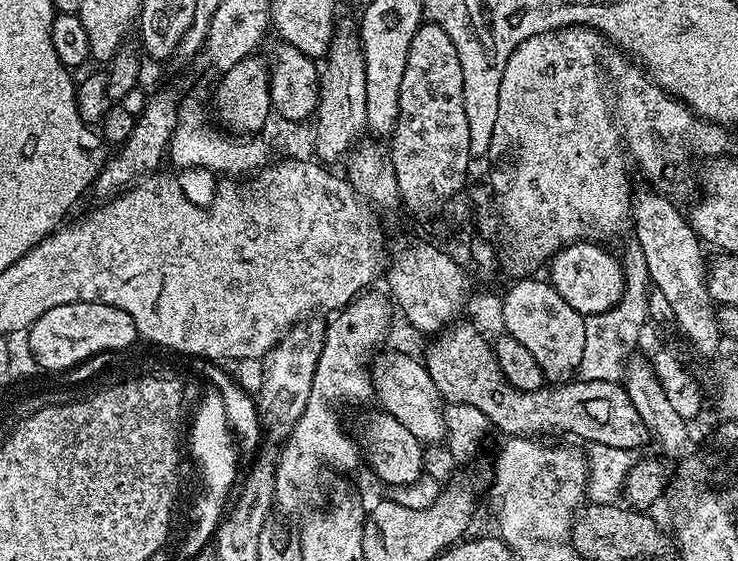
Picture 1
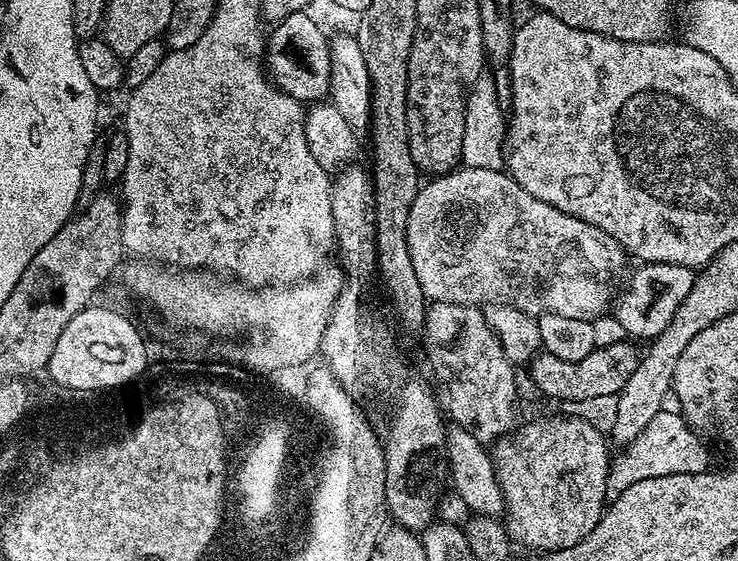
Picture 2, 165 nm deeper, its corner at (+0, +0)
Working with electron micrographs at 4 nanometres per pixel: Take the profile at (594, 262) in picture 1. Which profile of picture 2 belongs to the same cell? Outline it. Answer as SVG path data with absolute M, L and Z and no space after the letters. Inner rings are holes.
M645 263L633 274L628 289L619 293L614 304L614 320L623 326L629 337L645 336L645 341L655 340L670 326L676 311L690 294L693 279L693 269L686 266Z

